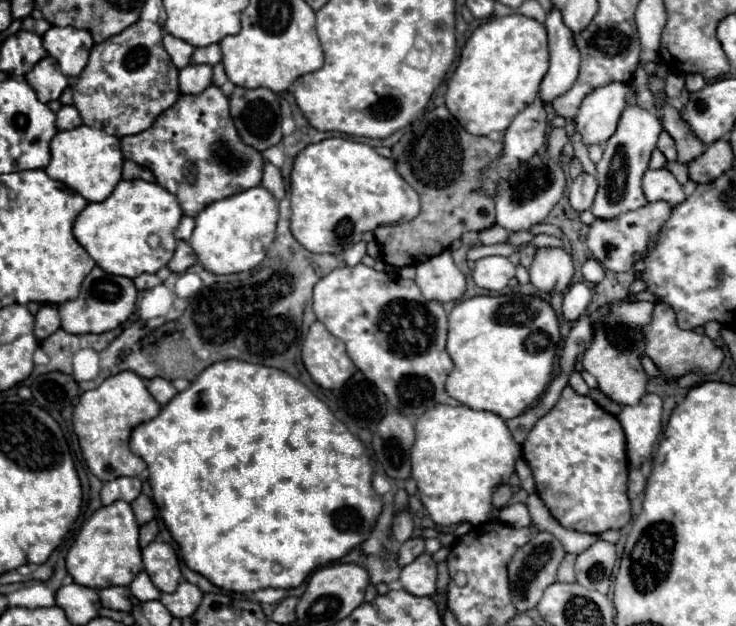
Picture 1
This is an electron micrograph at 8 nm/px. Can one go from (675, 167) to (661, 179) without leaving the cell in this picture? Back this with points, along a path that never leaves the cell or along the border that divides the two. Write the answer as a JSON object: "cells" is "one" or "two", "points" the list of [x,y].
{"cells":"two","points":[[665,167],[667,170],[669,170],[669,172],[671,172],[671,174],[673,174],[673,176],[675,176],[675,178],[682,185],[686,186]]}

